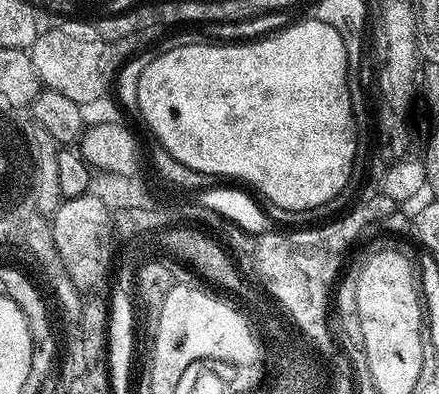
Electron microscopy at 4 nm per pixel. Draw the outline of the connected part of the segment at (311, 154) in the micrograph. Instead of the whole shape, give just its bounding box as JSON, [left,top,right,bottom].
[136,16,358,212]

